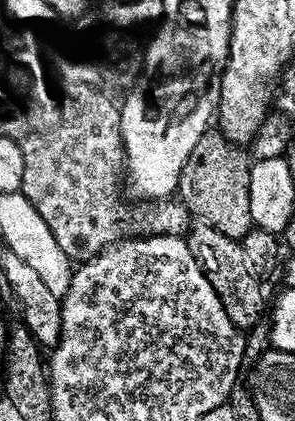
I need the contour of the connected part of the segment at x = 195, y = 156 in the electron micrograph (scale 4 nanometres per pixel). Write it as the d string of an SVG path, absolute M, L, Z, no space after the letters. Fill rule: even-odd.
M210 127L201 135L184 161L177 196L193 218L212 225L226 237L241 240L253 227L251 221L251 164L225 134Z

